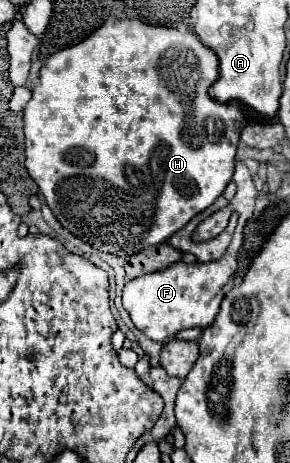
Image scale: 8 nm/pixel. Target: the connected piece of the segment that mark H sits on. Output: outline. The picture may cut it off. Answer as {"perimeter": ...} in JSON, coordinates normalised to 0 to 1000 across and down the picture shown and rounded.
{"perimeter":[[[379,37],[303,84],[166,119],[159,136],[138,149],[138,175],[110,192],[110,214],[83,231],[83,313],[90,313],[90,365],[138,404],[159,443],[179,451],[179,460],[214,482],[214,490],[338,542],[448,555],[455,546],[476,546],[517,529],[566,525],[607,499],[621,499],[669,464],[724,447],[745,434],[745,425],[766,421],[772,404],[800,387],[807,335],[814,335],[828,283],[841,279],[834,231],[814,227],[807,218],[786,227],[759,227],[745,214],[731,214],[717,201],[731,175],[745,175],[745,114],[731,114],[717,102],[683,89],[669,71],[648,67],[621,71],[621,65],[600,58],[503,54],[469,41],[414,45],[400,37]]]}

